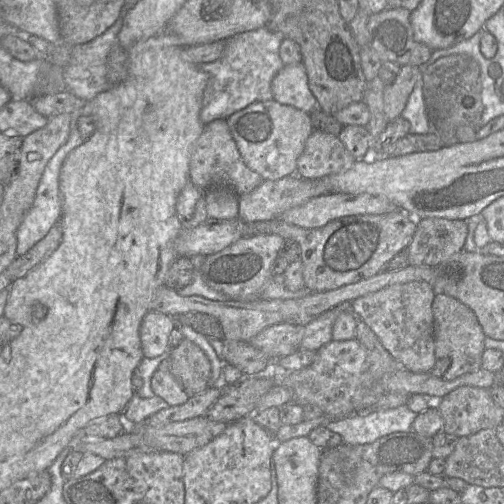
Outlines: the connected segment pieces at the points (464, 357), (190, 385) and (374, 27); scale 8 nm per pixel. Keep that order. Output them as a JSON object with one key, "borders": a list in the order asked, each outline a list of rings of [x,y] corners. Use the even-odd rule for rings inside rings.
{"borders":[[[[445,294],[435,295],[432,311],[434,316],[435,357],[437,359],[451,359],[451,365],[444,373],[443,378],[454,380],[481,368],[486,336],[475,313],[459,300]]],[[[183,338],[169,352],[170,372],[190,397],[198,395],[210,387],[211,363],[194,342]]],[[[400,6],[369,16],[369,45],[382,62],[418,67],[432,55],[432,49],[414,39],[410,13]]]]}

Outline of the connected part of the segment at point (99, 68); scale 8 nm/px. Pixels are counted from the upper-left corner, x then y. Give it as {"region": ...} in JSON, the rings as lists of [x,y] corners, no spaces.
{"region":[[[127,3],[121,11],[121,15],[116,22],[108,28],[103,34],[94,38],[90,42],[78,44],[72,47],[71,58],[69,64],[64,69],[64,81],[66,83],[66,91],[71,92],[78,98],[89,103],[99,93],[110,89],[110,83],[107,80],[107,61],[111,48],[117,43],[118,34],[123,25],[123,18],[132,5]]]}

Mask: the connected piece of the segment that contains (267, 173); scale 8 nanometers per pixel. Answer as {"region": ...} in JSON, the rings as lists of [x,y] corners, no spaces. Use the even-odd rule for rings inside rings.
{"region":[[[273,99],[252,103],[226,121],[244,163],[263,180],[280,180],[294,175],[297,160],[314,130],[310,114]]]}

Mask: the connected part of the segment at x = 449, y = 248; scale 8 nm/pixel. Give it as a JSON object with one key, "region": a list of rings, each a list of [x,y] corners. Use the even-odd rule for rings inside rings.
{"region":[[[432,217],[417,220],[416,224],[413,239],[407,247],[410,266],[436,267],[463,250],[468,234],[465,220]]]}

